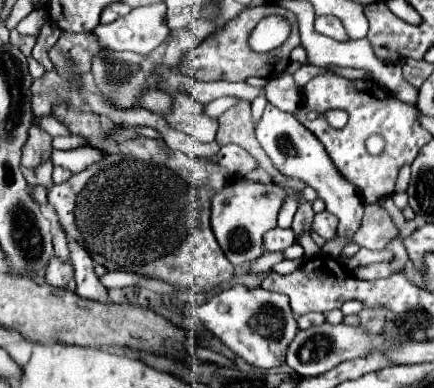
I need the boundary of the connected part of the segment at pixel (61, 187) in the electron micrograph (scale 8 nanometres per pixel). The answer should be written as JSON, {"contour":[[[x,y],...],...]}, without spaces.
{"contour":[[[71,101],[57,105],[55,117],[63,121],[73,135],[89,139],[89,145],[107,153],[103,161],[91,165],[81,173],[71,175],[65,183],[53,185],[47,193],[49,203],[59,215],[59,223],[67,231],[67,237],[75,239],[81,247],[85,247],[95,263],[107,267],[107,271],[135,271],[155,279],[163,279],[187,291],[207,291],[233,277],[235,267],[223,255],[209,225],[211,195],[223,189],[229,179],[229,173],[223,167],[209,161],[199,161],[195,167],[191,167],[187,165],[185,157],[177,159],[161,139],[139,137],[135,141],[115,143],[111,139],[113,131],[103,131],[99,115],[85,115],[77,111]]]}

